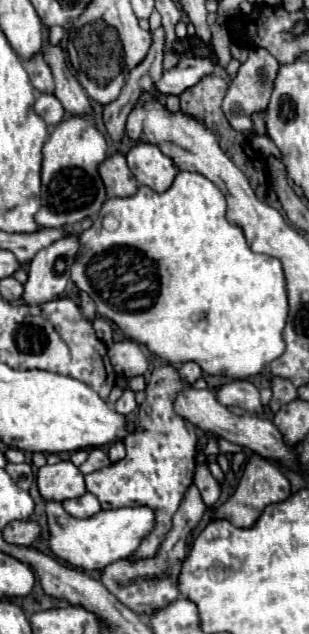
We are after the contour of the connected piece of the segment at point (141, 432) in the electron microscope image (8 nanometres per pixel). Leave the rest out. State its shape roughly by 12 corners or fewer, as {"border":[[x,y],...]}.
{"border":[[154,369],[126,457],[84,477],[102,509],[148,505],[156,555],[192,485],[196,427],[174,411],[188,387]]}

